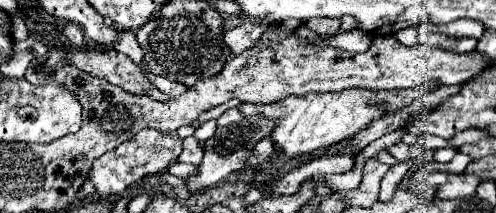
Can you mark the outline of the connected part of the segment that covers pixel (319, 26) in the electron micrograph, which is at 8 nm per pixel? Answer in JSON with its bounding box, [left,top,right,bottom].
[307,18,341,36]

